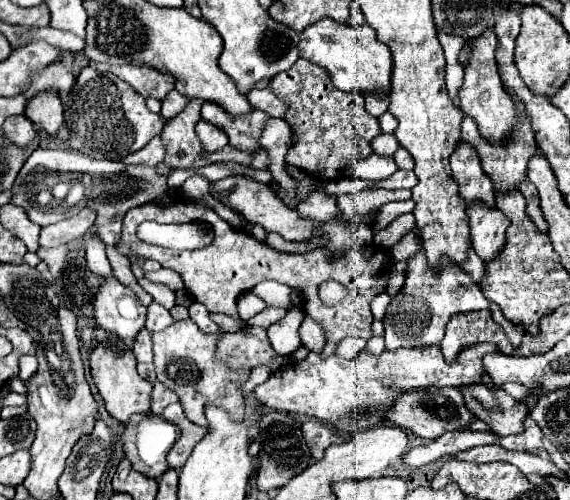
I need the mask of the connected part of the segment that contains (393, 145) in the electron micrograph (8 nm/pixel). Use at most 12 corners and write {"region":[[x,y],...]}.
{"region":[[377,135],[371,147],[377,155],[393,155],[399,147],[395,135]]}

